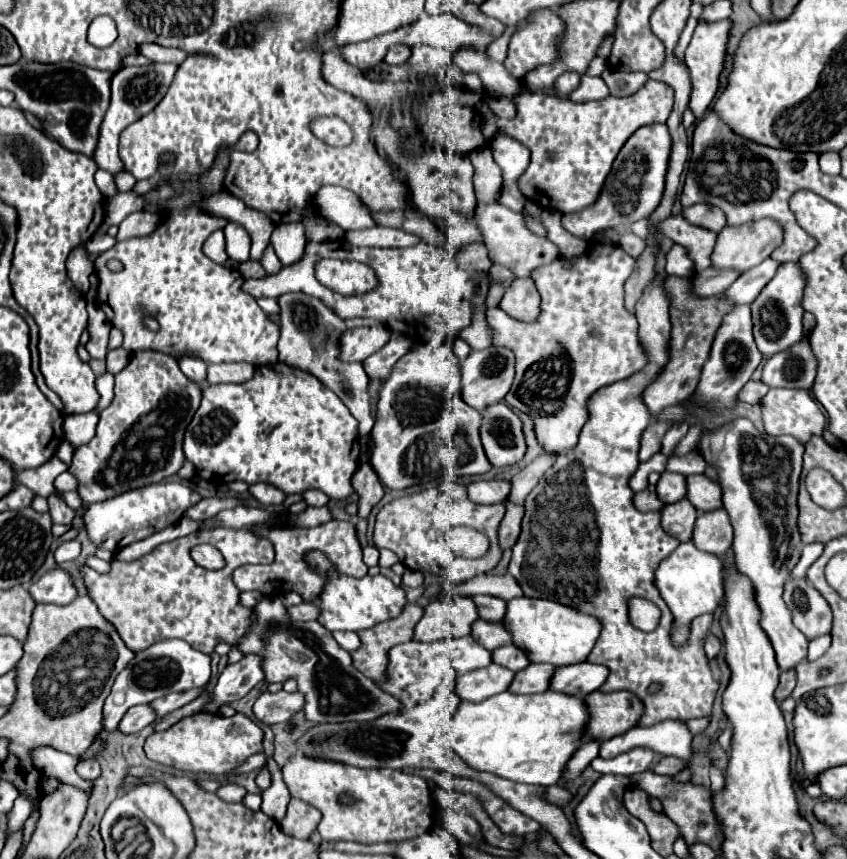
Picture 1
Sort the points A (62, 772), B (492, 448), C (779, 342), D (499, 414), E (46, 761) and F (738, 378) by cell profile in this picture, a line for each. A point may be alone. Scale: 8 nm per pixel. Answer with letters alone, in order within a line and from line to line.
A E
B D
C
F

